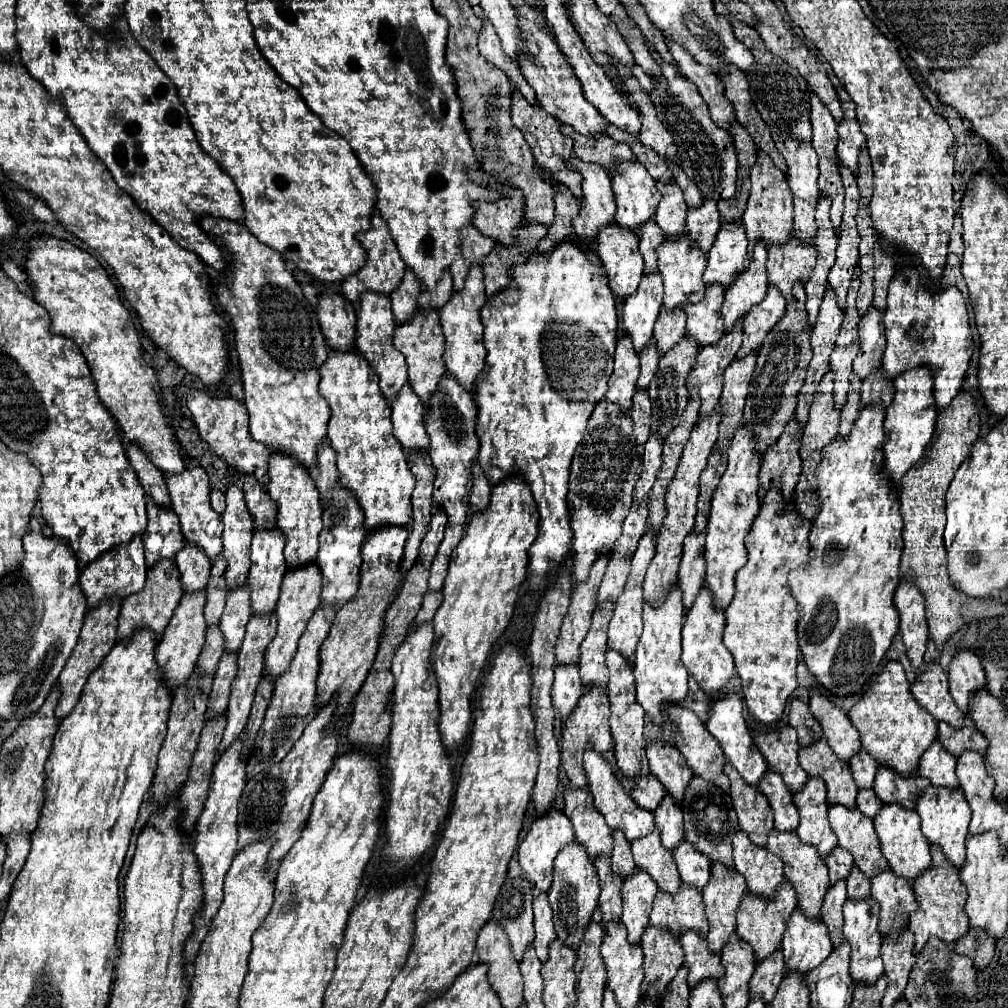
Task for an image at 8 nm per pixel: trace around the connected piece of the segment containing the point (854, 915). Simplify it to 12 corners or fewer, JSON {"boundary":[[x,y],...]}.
{"boundary":[[872,897],[844,903],[850,975],[872,983],[884,973]]}

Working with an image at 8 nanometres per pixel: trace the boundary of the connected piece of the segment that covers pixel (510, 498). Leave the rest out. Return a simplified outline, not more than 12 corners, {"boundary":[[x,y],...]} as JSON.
{"boundary":[[522,475],[492,487],[432,619],[442,741],[512,619],[538,535]]}

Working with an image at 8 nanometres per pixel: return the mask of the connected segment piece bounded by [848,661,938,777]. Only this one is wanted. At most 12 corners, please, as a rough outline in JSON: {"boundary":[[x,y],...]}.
{"boundary":[[888,661],[848,713],[862,747],[902,777],[938,737]]}

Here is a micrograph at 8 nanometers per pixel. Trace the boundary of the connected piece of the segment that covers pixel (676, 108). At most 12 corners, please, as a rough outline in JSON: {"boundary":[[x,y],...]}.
{"boundary":[[648,45],[650,99],[702,197],[736,193],[738,159],[692,81]]}

